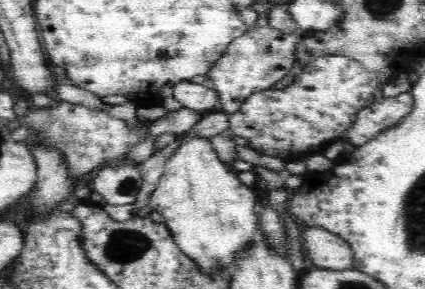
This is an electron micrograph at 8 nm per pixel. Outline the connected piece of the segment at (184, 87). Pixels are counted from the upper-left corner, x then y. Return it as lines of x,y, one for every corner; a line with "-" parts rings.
192,81
176,82
173,86
173,96
183,107
208,112
219,106
219,93
204,85

